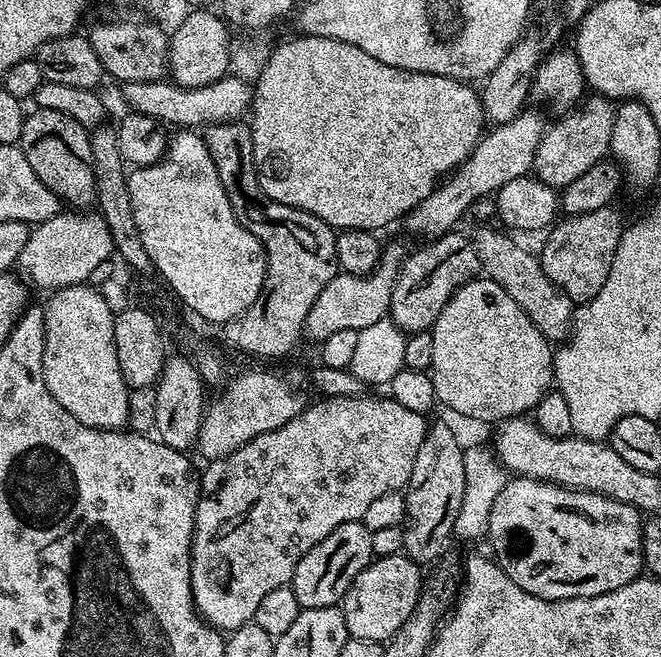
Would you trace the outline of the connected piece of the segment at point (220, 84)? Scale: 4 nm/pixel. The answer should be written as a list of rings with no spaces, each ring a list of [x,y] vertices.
[[[228,74],[204,87],[184,88],[170,80],[132,82],[133,86],[146,86],[146,108],[141,112],[174,128],[202,128],[210,124],[233,123],[247,115],[251,109],[253,87],[234,74]]]

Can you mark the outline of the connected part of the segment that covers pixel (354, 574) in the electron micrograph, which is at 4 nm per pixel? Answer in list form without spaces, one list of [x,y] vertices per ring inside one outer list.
[[[359,520],[346,522],[304,555],[294,570],[290,587],[301,608],[331,608],[343,601],[354,578],[358,578],[360,571],[373,559],[372,533],[368,527]]]

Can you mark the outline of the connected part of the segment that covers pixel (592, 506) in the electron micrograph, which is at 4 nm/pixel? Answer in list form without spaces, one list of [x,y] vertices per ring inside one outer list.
[[[512,478],[507,481],[505,488],[495,499],[493,509],[490,510],[489,528],[486,535],[487,542],[492,543],[491,555],[500,569],[508,575],[522,590],[534,594],[538,598],[547,600],[569,600],[570,598],[590,598],[598,594],[606,594],[618,590],[618,586],[626,586],[631,580],[637,579],[645,571],[644,555],[642,554],[642,534],[644,520],[640,509],[620,502],[610,496],[603,496],[597,492],[578,492],[574,488],[563,488],[560,484],[550,484],[547,480],[533,480],[531,478]]]

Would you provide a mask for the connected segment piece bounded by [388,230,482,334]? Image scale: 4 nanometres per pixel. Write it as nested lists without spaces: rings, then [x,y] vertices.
[[[460,230],[429,239],[425,244],[428,244],[425,248],[405,259],[390,298],[388,316],[405,334],[429,331],[456,290],[477,279],[482,272],[478,250],[474,250],[471,239],[464,237]]]

